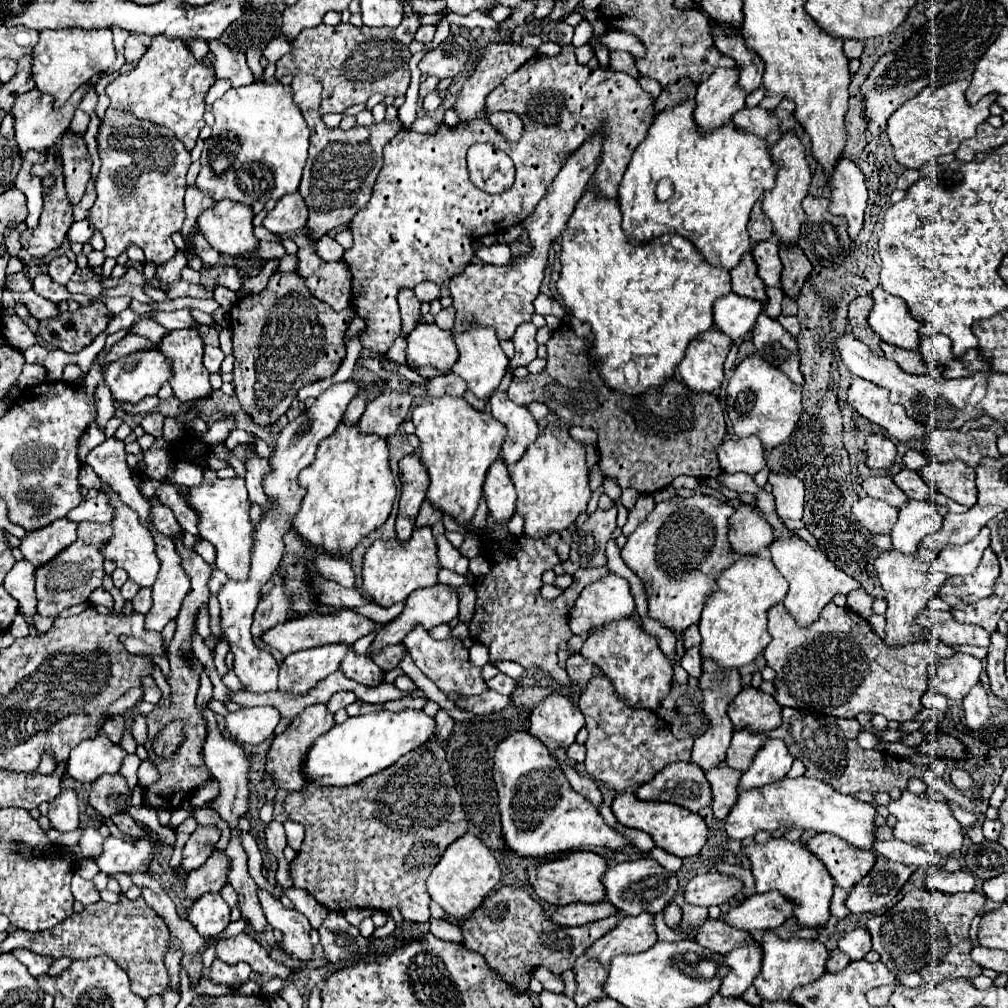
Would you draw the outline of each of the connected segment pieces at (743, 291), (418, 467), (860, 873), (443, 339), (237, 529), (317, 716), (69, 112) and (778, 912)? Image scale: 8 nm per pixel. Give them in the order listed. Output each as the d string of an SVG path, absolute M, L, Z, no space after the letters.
M747 256L741 258L741 262L731 270L731 290L739 296L751 298L751 300L761 300L765 302L765 284L763 280L757 276L757 268L753 264L753 258Z
M409 454L399 462L399 478L401 478L401 498L399 498L399 514L397 514L397 540L407 542L415 528L415 518L425 500L425 492L429 486L429 476L425 466L419 462L417 454Z
M815 834L807 842L807 850L815 854L837 886L851 890L875 864L871 852L857 852L851 844L833 834Z
M421 322L407 336L407 366L411 370L433 366L447 372L457 362L453 332L441 330L437 324Z
M197 458L195 464L205 468L205 480L201 486L191 488L187 502L199 514L199 534L215 546L215 568L223 570L231 580L247 580L251 570L254 525L249 518L251 500L245 487L245 478L235 476L229 480L219 480L215 472L207 468L207 458Z
M313 704L313 706L307 706L299 716L297 720L293 720L293 728L287 728L283 734L279 734L275 738L275 742L271 744L269 752L267 752L267 770L273 772L275 776L275 784L279 784L279 788L285 788L287 792L293 792L293 790L303 790L307 786L307 780L305 780L305 772L303 772L303 764L305 764L305 754L309 752L309 748L313 746L313 742L325 734L327 730L331 730L335 726L335 720L333 720L333 714L327 712L325 704Z
M35 88L29 90L27 94L21 94L15 100L15 104L11 108L11 114L15 118L15 140L17 140L17 146L19 146L21 156L27 154L29 150L47 152L47 148L51 148L51 146L55 146L59 142L59 136L63 136L67 132L69 122L73 118L73 112L79 106L85 90L87 88L79 88L77 92L73 92L73 96L61 108L53 108L53 98L49 94L37 92Z
M767 892L767 896L751 896L743 904L729 908L727 914L719 916L731 928L745 932L755 930L773 930L781 926L793 914L793 904L785 900L779 892Z

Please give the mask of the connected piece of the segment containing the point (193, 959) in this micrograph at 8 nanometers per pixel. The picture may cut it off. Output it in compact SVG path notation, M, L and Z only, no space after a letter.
M183 956L181 968L187 970L191 984L197 984L201 978L201 956Z

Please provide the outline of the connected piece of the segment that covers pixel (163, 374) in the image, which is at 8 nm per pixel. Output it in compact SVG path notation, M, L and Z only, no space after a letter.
M145 350L109 362L105 370L105 386L109 386L117 402L137 404L145 396L153 396L169 380L171 364L161 350Z

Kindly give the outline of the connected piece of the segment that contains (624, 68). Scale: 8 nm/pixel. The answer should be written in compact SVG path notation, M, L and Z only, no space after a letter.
M611 52L611 70L615 72L625 72L633 78L641 78L639 70L635 68L635 58L629 52Z

